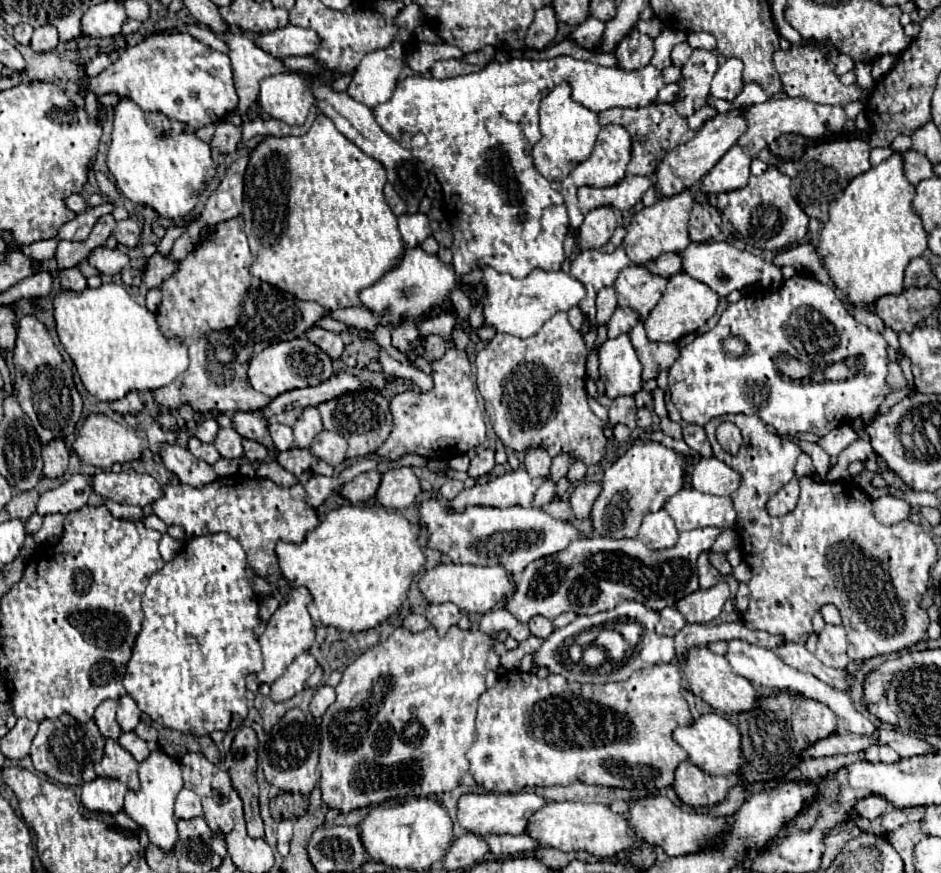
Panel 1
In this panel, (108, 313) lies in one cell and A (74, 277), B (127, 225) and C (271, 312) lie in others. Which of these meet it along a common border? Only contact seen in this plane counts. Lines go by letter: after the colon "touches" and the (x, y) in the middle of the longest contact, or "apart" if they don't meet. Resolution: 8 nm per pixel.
A: touches (74, 290)
B: apart
C: touches (181, 342)

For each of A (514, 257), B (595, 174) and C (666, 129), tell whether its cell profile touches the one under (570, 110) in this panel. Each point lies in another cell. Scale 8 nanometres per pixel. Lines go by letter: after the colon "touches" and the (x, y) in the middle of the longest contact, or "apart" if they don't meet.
A: touches (540, 130)
B: touches (588, 156)
C: touches (598, 121)

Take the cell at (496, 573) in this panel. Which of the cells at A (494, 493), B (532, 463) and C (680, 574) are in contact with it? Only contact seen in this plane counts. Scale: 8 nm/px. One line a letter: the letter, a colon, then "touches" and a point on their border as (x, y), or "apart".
A: apart
B: apart
C: touches (512, 593)

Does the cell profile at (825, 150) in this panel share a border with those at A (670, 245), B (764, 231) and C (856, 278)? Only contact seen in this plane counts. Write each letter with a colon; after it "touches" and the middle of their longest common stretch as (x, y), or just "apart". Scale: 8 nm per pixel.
A: apart
B: touches (797, 201)
C: touches (843, 192)

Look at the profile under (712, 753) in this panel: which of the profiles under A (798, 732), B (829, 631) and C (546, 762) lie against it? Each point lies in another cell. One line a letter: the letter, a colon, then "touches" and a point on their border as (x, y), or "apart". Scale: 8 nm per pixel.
A: touches (740, 747)
B: apart
C: touches (677, 742)

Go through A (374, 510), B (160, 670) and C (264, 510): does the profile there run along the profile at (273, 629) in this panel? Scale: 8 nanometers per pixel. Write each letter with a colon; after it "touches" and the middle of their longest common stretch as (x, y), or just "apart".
A: touches (309, 603)
B: touches (261, 655)
C: apart

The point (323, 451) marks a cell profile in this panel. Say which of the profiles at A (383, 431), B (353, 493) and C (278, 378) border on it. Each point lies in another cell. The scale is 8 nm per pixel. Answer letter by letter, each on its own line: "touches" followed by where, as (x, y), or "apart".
A: touches (341, 436)
B: apart
C: apart

